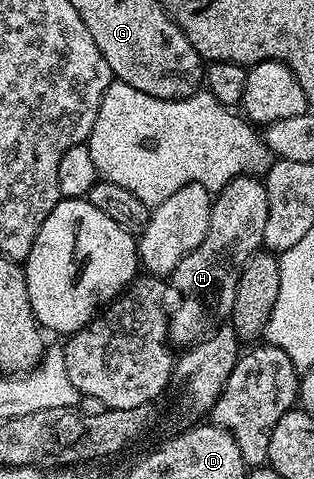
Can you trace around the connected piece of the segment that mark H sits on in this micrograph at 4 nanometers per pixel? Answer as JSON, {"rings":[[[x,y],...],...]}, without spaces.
{"rings":[[[241,175],[217,192],[210,205],[210,224],[204,241],[176,265],[172,276],[179,299],[168,315],[168,339],[175,348],[193,347],[229,320],[236,301],[238,272],[262,247],[266,222],[268,193],[261,178]]]}

